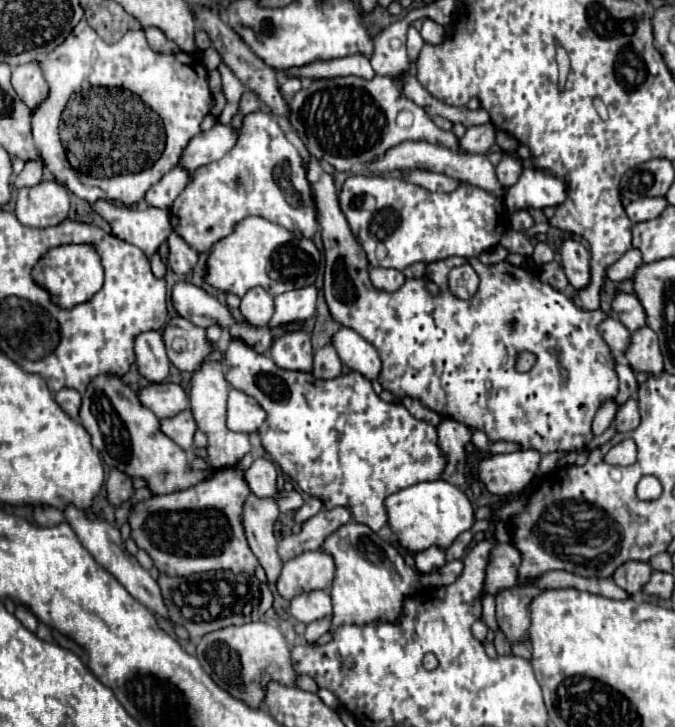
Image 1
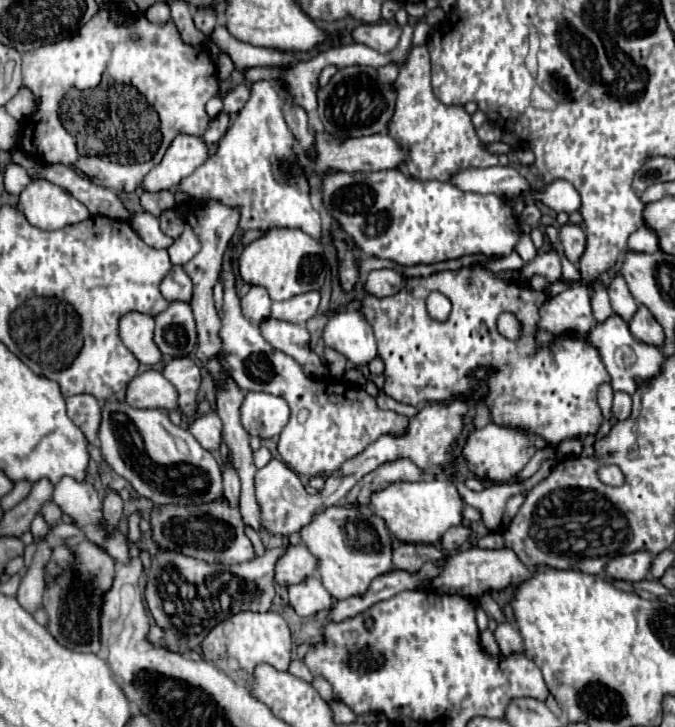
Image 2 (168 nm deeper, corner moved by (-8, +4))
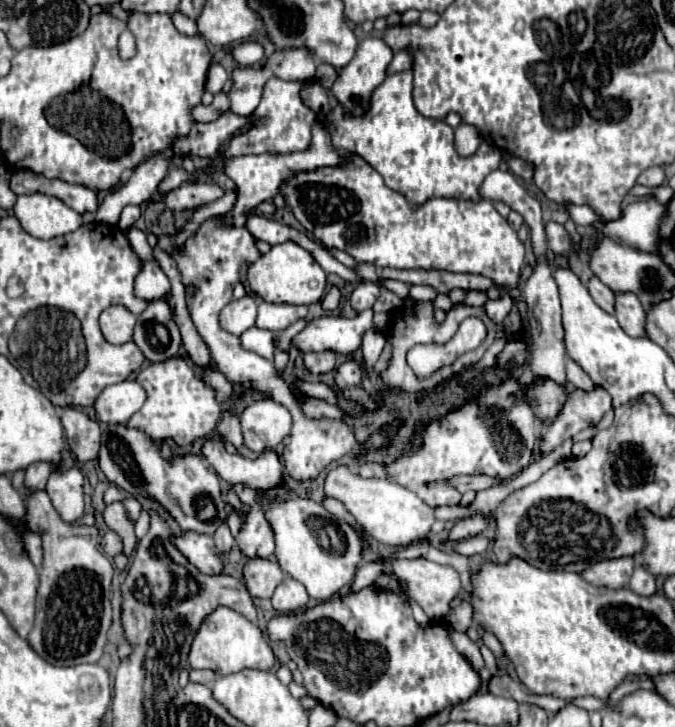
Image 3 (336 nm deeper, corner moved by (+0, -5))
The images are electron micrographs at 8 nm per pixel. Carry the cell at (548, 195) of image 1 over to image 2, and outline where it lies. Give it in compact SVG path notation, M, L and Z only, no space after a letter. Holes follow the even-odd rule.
M554 181L552 185L546 185L544 191L530 191L530 193L522 193L516 201L516 215L520 215L522 207L526 205L526 199L538 199L544 205L548 205L554 211L566 211L566 213L574 213L580 209L580 195L574 189L574 185L566 183L566 181Z

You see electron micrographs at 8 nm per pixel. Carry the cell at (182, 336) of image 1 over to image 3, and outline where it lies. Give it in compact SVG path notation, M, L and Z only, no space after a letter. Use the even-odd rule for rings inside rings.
M166 300L148 302L148 308L136 320L134 342L136 342L136 346L142 350L142 354L150 362L164 362L164 360L170 360L170 358L174 358L178 354L182 340L180 340L178 326L176 326L176 322L172 318L172 310L170 310L170 306L168 306Z

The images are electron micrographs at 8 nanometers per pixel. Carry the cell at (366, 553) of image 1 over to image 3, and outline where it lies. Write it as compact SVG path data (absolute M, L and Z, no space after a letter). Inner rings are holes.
M292 498L286 502L276 502L266 506L266 518L276 536L276 558L286 574L302 582L310 598L326 602L342 588L348 588L354 582L358 564L362 562L362 544L358 534L350 524L328 514L318 502L306 498ZM324 520L334 524L342 534L334 542L328 538Z

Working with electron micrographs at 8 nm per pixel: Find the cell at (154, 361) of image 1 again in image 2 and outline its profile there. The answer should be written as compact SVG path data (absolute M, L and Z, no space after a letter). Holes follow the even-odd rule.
M130 311L120 317L118 323L120 339L130 351L136 355L136 359L144 365L156 365L162 361L162 353L158 347L154 347L154 319L150 315Z

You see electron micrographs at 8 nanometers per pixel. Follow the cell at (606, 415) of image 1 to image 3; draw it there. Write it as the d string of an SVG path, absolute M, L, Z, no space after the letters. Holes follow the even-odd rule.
M568 360L568 364L566 364L566 376L568 376L568 382L574 388L582 388L584 392L590 392L590 388L596 388L596 384L590 380L590 376L574 360Z

